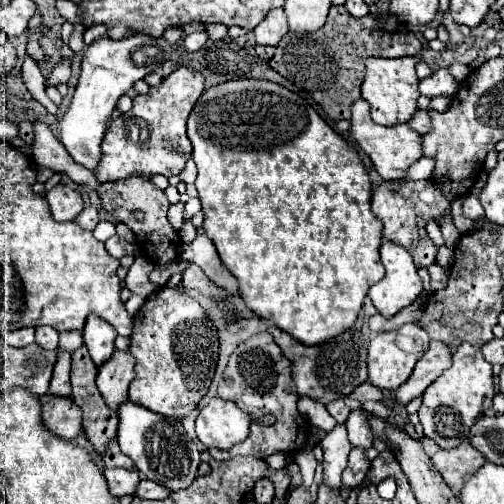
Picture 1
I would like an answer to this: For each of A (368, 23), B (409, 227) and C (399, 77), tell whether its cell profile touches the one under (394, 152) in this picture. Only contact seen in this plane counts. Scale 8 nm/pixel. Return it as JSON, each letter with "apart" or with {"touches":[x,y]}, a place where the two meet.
{"A":{"touches":[350,106]},"B":{"touches":[392,179]},"C":{"touches":[374,119]}}

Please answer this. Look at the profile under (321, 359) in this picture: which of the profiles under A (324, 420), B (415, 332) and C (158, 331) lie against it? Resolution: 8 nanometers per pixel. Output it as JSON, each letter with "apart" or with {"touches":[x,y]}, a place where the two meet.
{"A":{"touches":[313,399]},"B":{"touches":[366,358]},"C":"apart"}

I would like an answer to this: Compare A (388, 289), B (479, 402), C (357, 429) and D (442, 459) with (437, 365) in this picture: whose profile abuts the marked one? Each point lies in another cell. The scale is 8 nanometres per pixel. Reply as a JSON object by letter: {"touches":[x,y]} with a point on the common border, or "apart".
{"A":"apart","B":{"touches":[438,375]},"C":"apart","D":"apart"}

